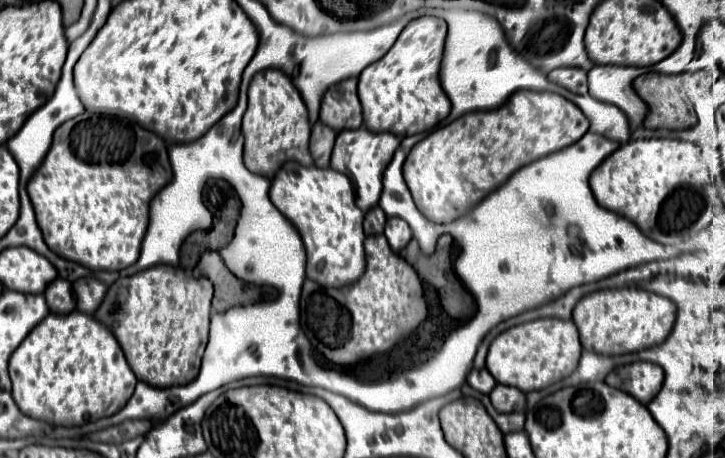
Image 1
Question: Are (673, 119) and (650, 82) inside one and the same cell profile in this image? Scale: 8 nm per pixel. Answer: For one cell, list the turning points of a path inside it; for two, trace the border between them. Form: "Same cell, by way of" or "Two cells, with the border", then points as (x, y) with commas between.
Same cell, by way of (664, 101)

